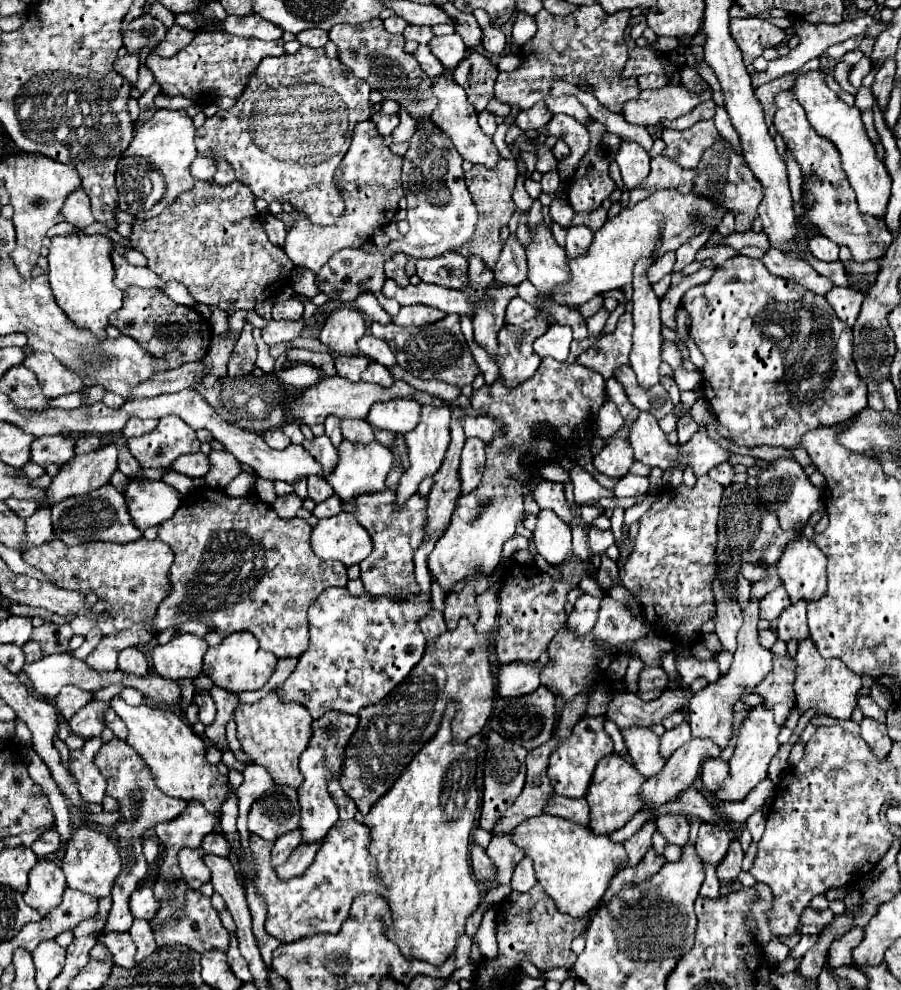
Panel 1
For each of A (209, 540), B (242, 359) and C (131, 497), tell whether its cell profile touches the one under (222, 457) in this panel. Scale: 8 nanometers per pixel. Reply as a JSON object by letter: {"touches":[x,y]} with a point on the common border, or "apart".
{"A":{"touches":[214,488]},"B":"apart","C":"apart"}

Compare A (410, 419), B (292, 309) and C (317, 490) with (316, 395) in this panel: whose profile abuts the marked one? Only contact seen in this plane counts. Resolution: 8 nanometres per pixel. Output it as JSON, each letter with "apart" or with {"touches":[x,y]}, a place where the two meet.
{"A":{"touches":[387,400]},"B":"apart","C":"apart"}

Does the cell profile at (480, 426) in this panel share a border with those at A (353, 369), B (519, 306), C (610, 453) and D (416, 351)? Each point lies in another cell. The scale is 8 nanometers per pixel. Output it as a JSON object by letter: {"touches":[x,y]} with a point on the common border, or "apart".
{"A":"apart","B":"apart","C":"apart","D":"apart"}

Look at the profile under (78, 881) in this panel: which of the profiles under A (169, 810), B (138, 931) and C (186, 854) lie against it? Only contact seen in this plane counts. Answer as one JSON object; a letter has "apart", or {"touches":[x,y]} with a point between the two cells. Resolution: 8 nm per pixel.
{"A":{"touches":[120,868]},"B":"apart","C":"apart"}

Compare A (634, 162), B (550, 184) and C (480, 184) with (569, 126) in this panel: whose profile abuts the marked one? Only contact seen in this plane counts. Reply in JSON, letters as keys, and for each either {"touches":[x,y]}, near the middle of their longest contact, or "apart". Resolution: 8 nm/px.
{"A":"apart","B":{"touches":[560,177]},"C":"apart"}

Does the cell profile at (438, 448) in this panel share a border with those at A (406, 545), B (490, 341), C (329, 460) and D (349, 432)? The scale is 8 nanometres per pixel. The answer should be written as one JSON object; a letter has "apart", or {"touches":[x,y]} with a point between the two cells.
{"A":{"touches":[402,476]},"B":"apart","C":"apart","D":"apart"}

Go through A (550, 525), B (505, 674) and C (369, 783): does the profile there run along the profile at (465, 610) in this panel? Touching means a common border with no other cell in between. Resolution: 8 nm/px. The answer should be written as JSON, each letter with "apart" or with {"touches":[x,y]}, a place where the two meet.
{"A":"apart","B":"apart","C":{"touches":[458,622]}}

